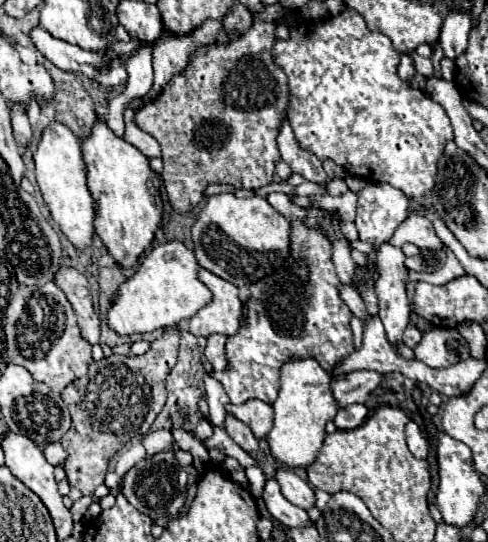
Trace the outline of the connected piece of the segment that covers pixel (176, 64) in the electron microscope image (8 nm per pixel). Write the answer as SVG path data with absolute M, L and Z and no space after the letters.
M207 21L187 37L173 37L173 39L159 37L153 43L153 73L155 73L153 87L145 97L141 97L141 105L147 105L155 97L159 97L163 87L173 79L173 75L185 69L185 65L189 63L191 55L197 49L213 45L217 41L219 29L221 29L219 21Z

